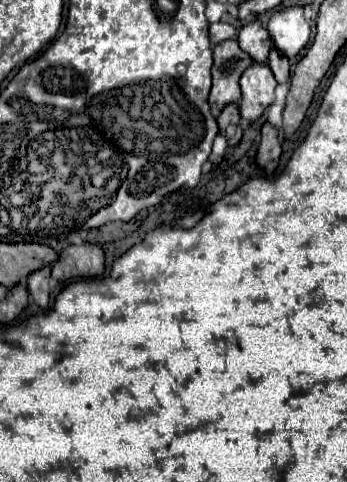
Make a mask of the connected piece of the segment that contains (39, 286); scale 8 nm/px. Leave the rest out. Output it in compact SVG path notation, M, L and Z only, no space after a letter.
M42 267L42 269L38 269L38 271L34 271L34 273L28 275L30 295L34 297L34 301L36 301L42 309L48 309L48 301L50 301L48 281L50 281L50 267Z

